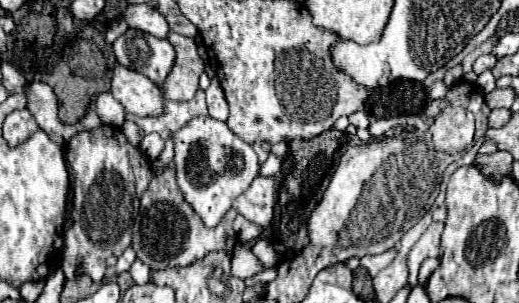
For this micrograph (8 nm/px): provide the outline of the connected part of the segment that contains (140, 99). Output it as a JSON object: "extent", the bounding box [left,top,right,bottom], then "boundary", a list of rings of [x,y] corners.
{"extent":[110,62,164,116],"boundary":[[[120,62],[114,64],[110,92],[126,108],[126,112],[136,116],[156,116],[160,114],[160,106],[164,106],[160,88],[144,74],[130,70]]]}

